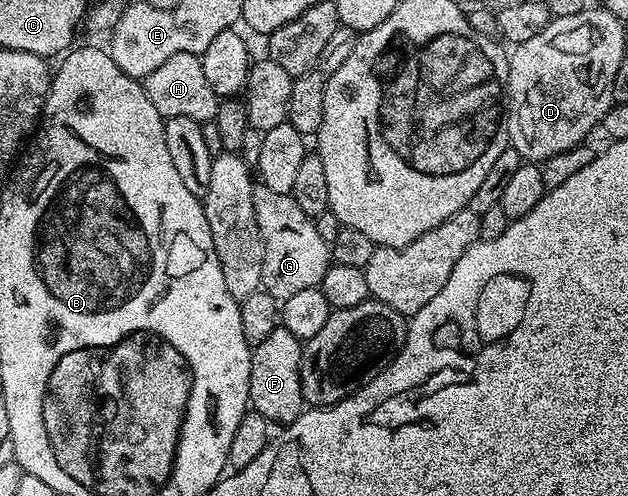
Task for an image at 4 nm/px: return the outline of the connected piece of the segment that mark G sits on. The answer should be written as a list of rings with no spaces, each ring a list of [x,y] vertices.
[[[261,183],[254,186],[254,210],[258,230],[262,236],[262,254],[264,255],[262,289],[276,298],[285,299],[288,295],[296,295],[296,291],[321,286],[332,262],[329,244],[324,239],[320,239],[314,226],[314,218],[304,215],[304,211],[300,211],[300,203],[296,203],[296,199],[290,194],[272,191],[272,187]]]

